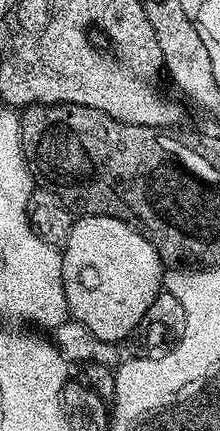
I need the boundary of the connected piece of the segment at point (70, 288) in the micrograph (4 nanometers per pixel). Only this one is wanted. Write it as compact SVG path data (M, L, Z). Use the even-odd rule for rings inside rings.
M78 216L60 255L67 313L73 320L92 330L96 338L104 338L104 342L118 344L122 340L129 341L140 318L144 318L148 306L156 302L158 293L164 288L164 265L152 242L148 242L148 238L141 236L132 226L120 222L120 218Z

